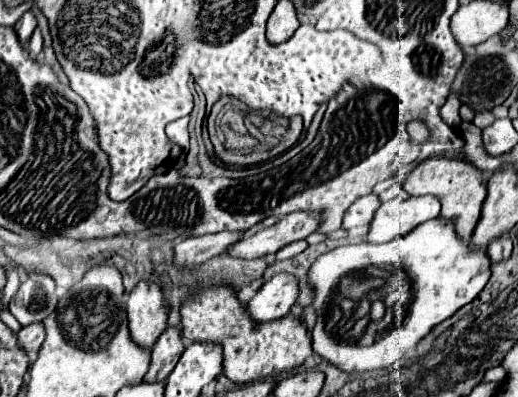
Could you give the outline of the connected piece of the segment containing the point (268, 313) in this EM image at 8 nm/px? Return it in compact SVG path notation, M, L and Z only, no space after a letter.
M289 273L275 275L257 291L257 295L247 303L247 313L253 321L275 321L289 313L297 299L297 279Z

